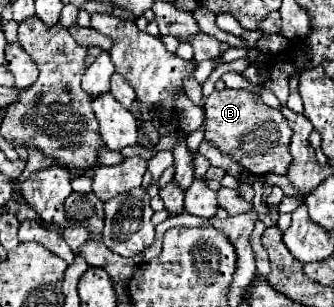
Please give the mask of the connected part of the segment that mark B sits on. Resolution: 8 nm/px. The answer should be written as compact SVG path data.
M223 88L213 90L205 100L205 140L211 142L223 154L229 154L239 162L247 172L285 175L293 158L289 151L289 142L293 130L289 128L285 116L279 110L269 108L261 102L259 94L241 88Z

